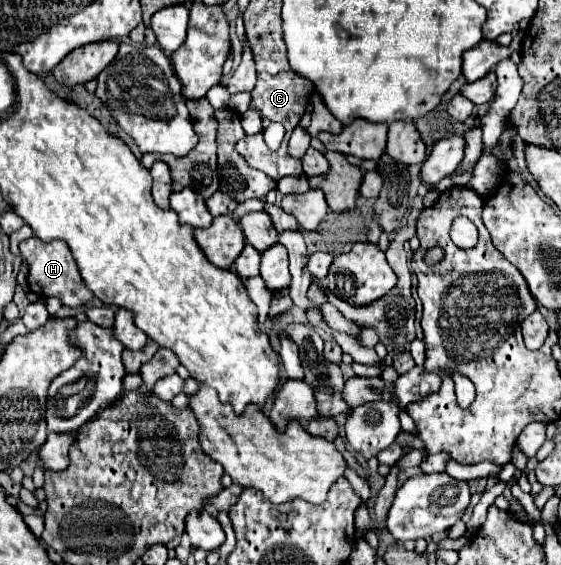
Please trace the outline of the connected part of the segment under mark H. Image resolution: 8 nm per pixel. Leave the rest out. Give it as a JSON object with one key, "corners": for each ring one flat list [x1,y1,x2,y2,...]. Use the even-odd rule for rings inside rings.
{"corners":[[34,236,30,240,20,242,20,252,28,260,28,266,30,266,30,270,28,270,28,286,30,286,30,290,34,294,38,294,42,298,56,296,56,298,62,300,64,306,70,306,70,308,80,308,92,298,90,290,82,282,76,260,72,258,72,252,70,252,66,242,62,242,62,240,40,242,40,238]]}

